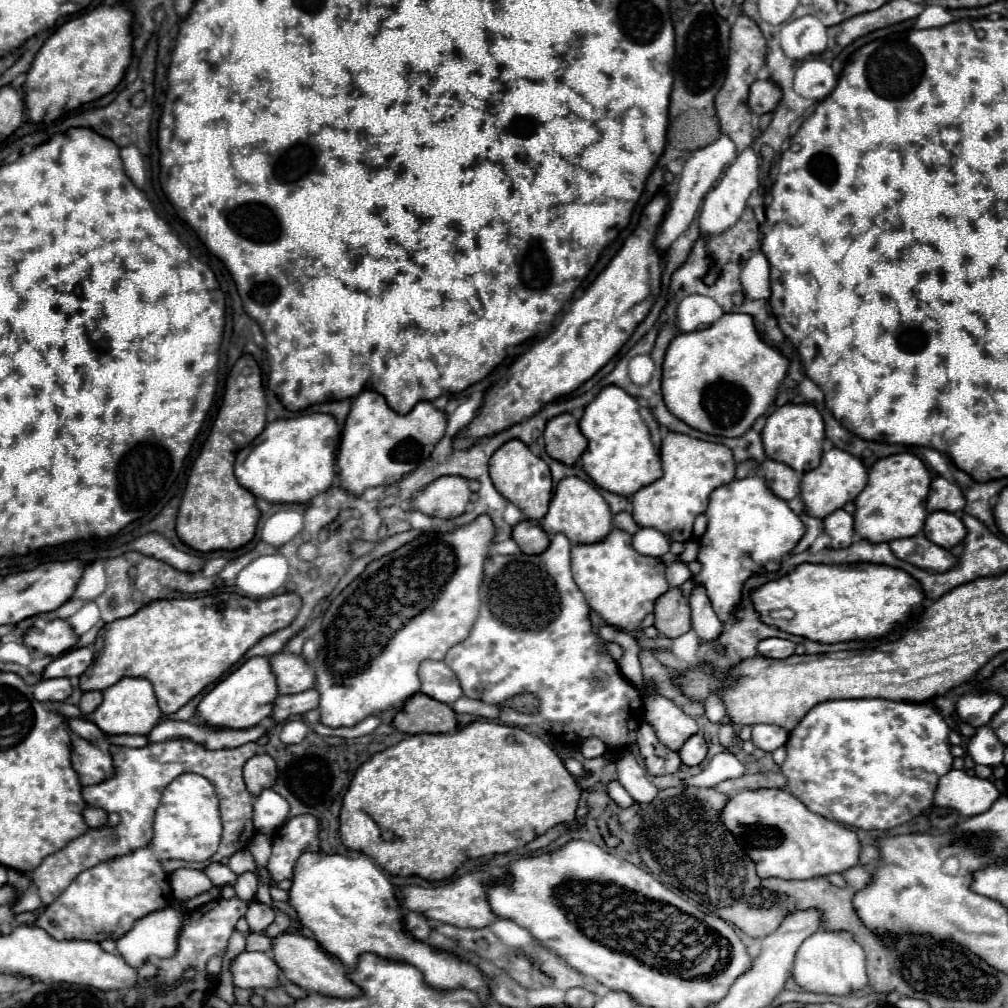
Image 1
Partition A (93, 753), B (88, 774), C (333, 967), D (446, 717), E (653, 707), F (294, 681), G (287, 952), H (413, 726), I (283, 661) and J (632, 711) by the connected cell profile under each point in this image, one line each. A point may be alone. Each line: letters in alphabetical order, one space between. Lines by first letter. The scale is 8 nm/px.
A B
C G
D H
E
F I
J

